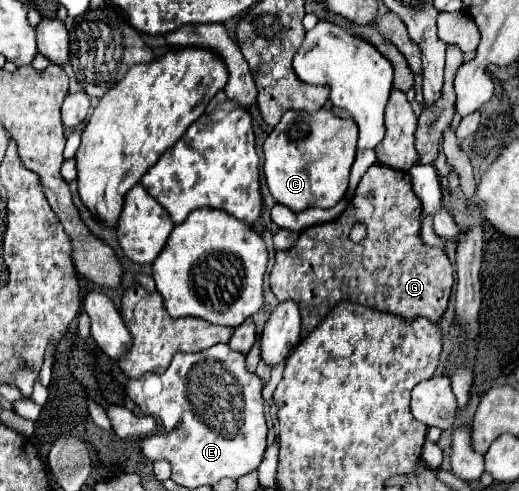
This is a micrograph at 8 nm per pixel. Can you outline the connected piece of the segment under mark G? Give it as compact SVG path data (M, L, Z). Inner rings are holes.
M373 165L363 175L349 207L335 221L301 231L297 243L289 251L277 251L269 283L279 301L293 299L299 305L303 317L303 337L307 337L339 301L361 303L405 317L421 315L435 323L447 309L453 287L453 265L441 249L425 245L421 239L421 201L413 195L409 173L385 165ZM357 221L367 225L367 237L359 245L349 239L349 231Z

